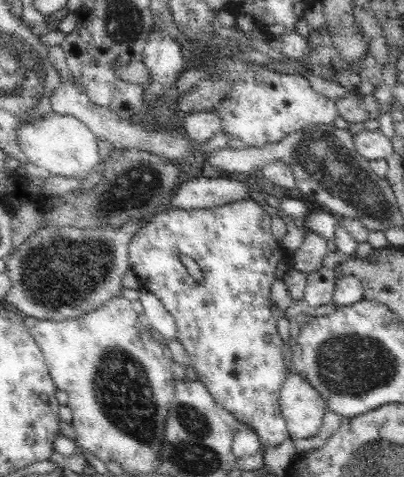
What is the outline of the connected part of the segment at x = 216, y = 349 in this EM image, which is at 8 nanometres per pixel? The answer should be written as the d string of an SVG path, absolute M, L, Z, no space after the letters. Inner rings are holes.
M248 198L220 207L196 210L165 206L145 221L146 224L130 240L128 248L130 269L138 278L139 285L155 294L174 317L176 339L186 350L197 379L208 389L216 403L230 411L240 424L254 427L261 446L282 444L290 433L281 413L279 396L282 383L290 371L285 365L283 341L270 306L273 304L271 286L277 280L277 265L285 260L290 262L290 255L272 234L270 214L256 200ZM180 256L188 256L196 261L204 275L202 284L188 273Z

